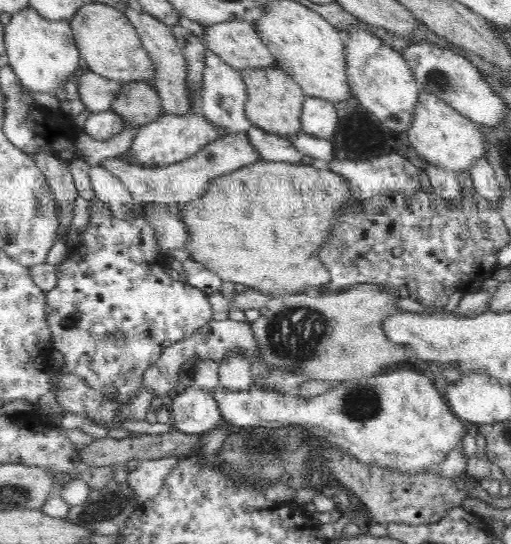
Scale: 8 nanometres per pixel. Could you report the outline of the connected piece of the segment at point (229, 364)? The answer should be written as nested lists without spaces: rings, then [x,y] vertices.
[[[230,354],[219,363],[219,386],[231,391],[248,390],[254,385],[249,358],[243,354]]]

